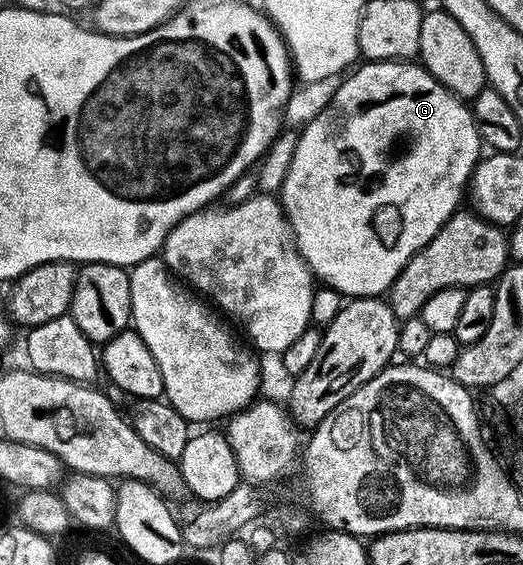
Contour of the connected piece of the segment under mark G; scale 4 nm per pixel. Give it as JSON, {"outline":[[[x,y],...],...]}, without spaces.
{"outline":[[[413,61],[408,62],[366,62],[362,64],[355,74],[353,72],[347,73],[343,77],[339,90],[331,98],[331,102],[324,108],[322,112],[315,119],[312,119],[305,127],[300,130],[298,136],[298,143],[296,144],[296,156],[292,156],[292,165],[288,168],[288,175],[285,176],[285,182],[282,185],[278,193],[279,201],[282,204],[282,210],[286,214],[286,218],[289,220],[290,230],[293,231],[295,242],[299,252],[301,252],[302,259],[309,265],[309,268],[314,273],[315,279],[319,283],[327,282],[334,290],[339,290],[342,294],[350,294],[351,299],[355,298],[376,298],[385,295],[389,291],[391,284],[396,280],[396,276],[404,268],[404,264],[408,264],[408,260],[412,260],[412,256],[420,248],[424,248],[424,244],[428,244],[428,240],[432,240],[432,236],[436,236],[438,229],[447,222],[451,216],[454,215],[454,211],[459,209],[461,200],[463,201],[464,195],[468,190],[468,183],[473,176],[474,166],[477,165],[480,159],[480,155],[483,153],[484,147],[482,144],[482,137],[478,135],[478,129],[474,123],[473,109],[463,99],[457,98],[452,92],[448,92],[448,88],[444,88],[442,84],[436,81],[431,74],[429,74],[423,66],[415,64]]]}

